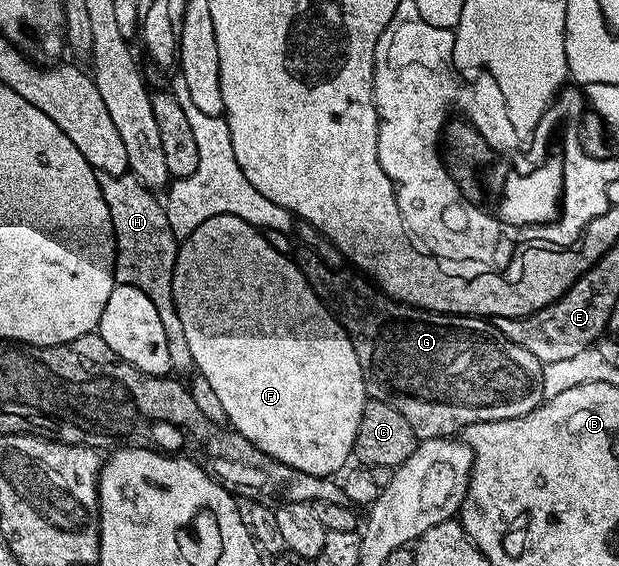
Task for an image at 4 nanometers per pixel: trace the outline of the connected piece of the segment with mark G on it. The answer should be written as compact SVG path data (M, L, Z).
M316 258L308 259L300 261L300 270L314 294L351 338L355 358L359 358L359 370L363 370L366 397L387 402L387 406L403 414L418 441L453 438L475 422L519 418L541 403L541 360L523 350L523 346L511 342L511 338L498 330L496 323L479 316L453 316L444 310L427 312L423 308L412 308L410 304L386 296L364 275L332 268Z

